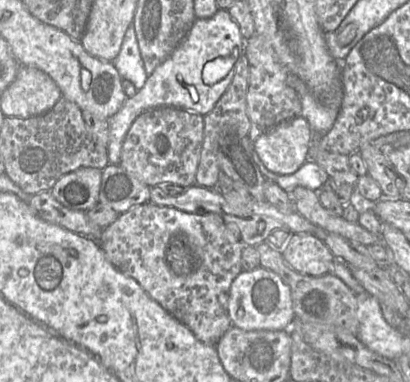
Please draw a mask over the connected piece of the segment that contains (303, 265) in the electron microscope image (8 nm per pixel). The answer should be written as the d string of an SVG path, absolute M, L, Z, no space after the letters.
M291 234L281 253L289 267L309 276L331 273L336 260L328 246L313 234Z

